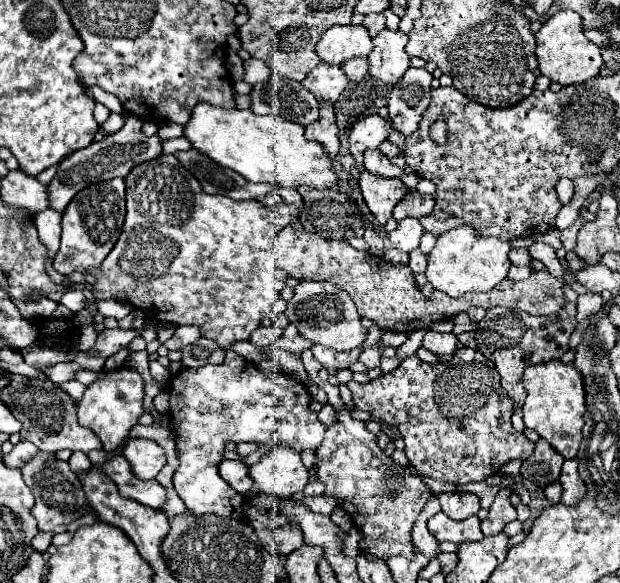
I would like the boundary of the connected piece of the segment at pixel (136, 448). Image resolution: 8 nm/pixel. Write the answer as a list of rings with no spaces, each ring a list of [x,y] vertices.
[[[128,439],[122,455],[128,459],[132,473],[144,481],[150,481],[166,465],[164,449],[148,439]]]

